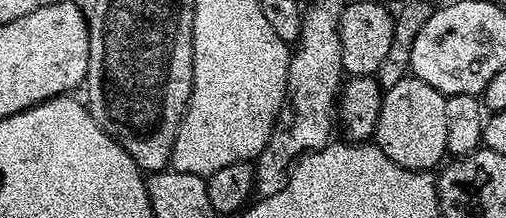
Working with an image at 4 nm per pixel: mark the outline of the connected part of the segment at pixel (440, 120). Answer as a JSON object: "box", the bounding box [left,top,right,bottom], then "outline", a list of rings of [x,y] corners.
{"box":[374,78,448,172],"outline":[[[421,78],[398,79],[389,90],[387,87],[383,91],[380,99],[374,144],[402,168],[417,172],[435,171],[445,161],[448,148],[445,95]]]}

